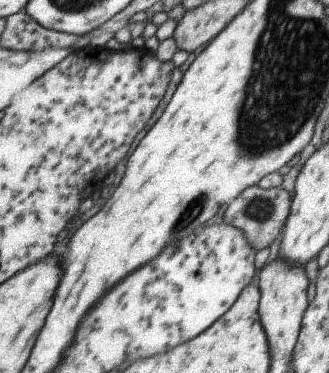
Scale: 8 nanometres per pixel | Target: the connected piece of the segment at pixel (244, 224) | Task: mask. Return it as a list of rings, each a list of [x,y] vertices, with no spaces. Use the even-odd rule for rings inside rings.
[[[259,185],[246,188],[237,198],[234,198],[227,206],[223,216],[224,222],[229,222],[231,226],[243,230],[249,246],[259,252],[262,248],[267,248],[275,242],[275,239],[283,230],[285,221],[290,213],[291,196],[283,187],[271,187],[264,189]]]

